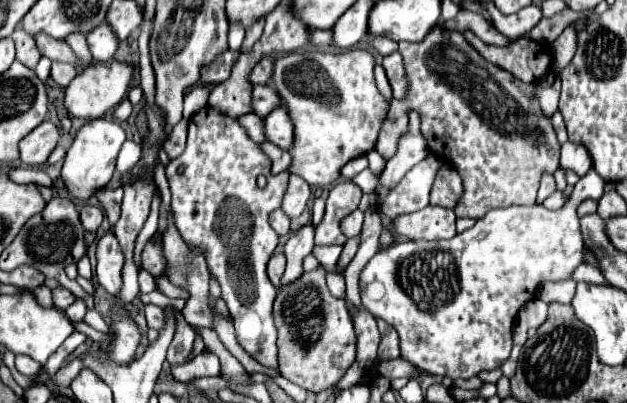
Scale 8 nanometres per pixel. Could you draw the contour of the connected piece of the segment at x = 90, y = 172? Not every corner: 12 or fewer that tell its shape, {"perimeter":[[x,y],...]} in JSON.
{"perimeter":[[112,119],[80,127],[62,167],[86,203],[114,175],[124,129]]}

